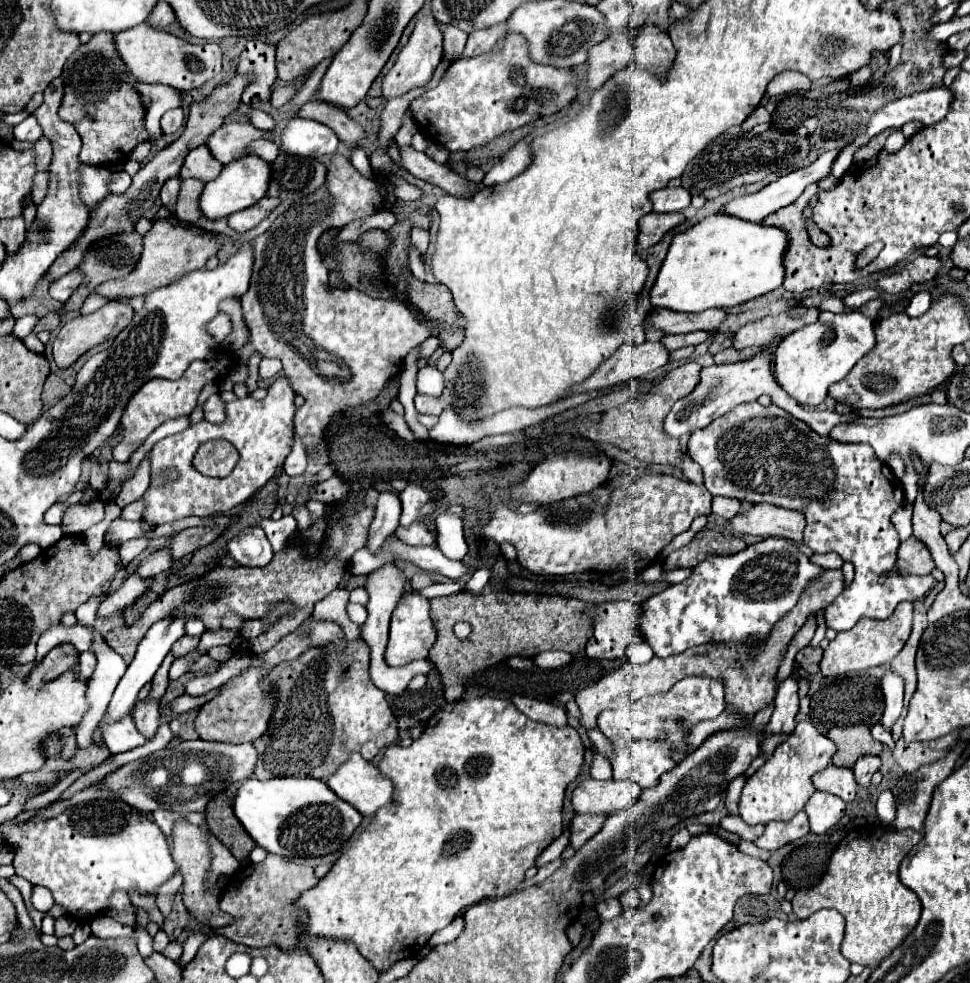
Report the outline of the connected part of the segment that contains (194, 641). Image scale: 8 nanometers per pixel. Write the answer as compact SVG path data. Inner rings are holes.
M184 635L184 637L180 637L174 645L172 645L172 655L174 657L182 657L184 653L190 653L196 645L198 645L198 641L200 641L200 637L188 637L188 635Z

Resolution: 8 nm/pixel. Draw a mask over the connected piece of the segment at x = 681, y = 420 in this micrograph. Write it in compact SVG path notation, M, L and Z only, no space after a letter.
M774 337L774 341L770 345L762 347L760 353L756 353L754 357L750 357L746 361L704 367L702 375L700 375L700 383L694 387L694 391L672 405L672 411L668 413L668 417L664 421L666 433L672 435L672 437L680 437L684 433L694 433L696 429L706 427L710 421L714 421L716 417L722 417L724 413L728 413L736 405L748 403L748 401L756 401L760 395L770 395L772 397L772 405L788 411L796 419L804 421L810 429L814 429L820 435L828 435L838 421L854 419L854 415L840 415L840 413L834 413L834 411L818 411L818 409L816 411L806 411L804 407L796 405L796 401L792 401L784 393L784 389L780 389L776 385L776 381L772 377L772 363L774 363L774 351L776 351L776 347L778 347L778 343L782 339L784 337Z

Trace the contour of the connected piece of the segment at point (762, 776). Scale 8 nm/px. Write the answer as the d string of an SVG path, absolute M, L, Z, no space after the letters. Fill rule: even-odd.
M802 721L796 725L794 733L776 747L776 751L766 759L766 763L746 779L740 795L740 817L748 825L766 825L770 821L788 821L798 811L804 809L806 801L812 797L816 787L812 785L812 775L822 771L836 753L836 745L818 733L812 723Z

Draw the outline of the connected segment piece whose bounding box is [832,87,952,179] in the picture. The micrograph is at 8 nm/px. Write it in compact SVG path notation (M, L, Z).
M934 87L934 89L928 89L928 91L920 91L920 93L914 93L914 95L908 95L908 97L900 97L900 99L888 101L884 107L880 107L878 111L872 113L866 129L864 129L858 137L854 137L850 143L844 145L844 149L838 153L838 157L836 157L834 163L832 163L832 175L834 175L836 179L840 179L840 177L850 169L850 165L852 165L852 161L854 161L854 153L856 153L860 147L864 147L874 135L882 133L884 129L902 127L902 125L908 123L908 121L922 121L922 123L928 127L928 125L944 119L944 115L948 113L950 101L952 101L952 91L946 89L946 87Z

